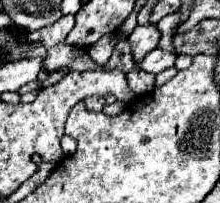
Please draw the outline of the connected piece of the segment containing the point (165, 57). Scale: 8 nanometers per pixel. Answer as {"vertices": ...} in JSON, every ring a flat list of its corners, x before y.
{"vertices":[[154,48,152,52,146,54,146,58,140,62,140,68,146,70,146,72,152,72,152,74,160,74,164,72,166,68,172,68,176,62,176,54,172,52,164,52,160,48]]}

